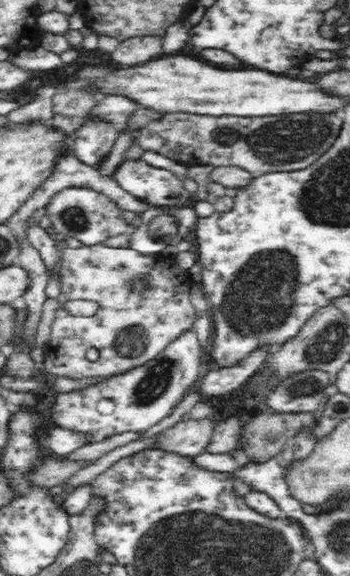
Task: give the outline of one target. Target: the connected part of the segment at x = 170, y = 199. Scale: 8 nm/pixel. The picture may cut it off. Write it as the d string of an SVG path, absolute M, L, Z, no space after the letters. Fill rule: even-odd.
M127 160L119 171L113 174L112 178L126 192L137 196L137 198L146 201L155 207L186 207L193 202L191 192L187 192L184 184L179 180L179 177L174 172L164 169L157 169L149 164L141 161Z

